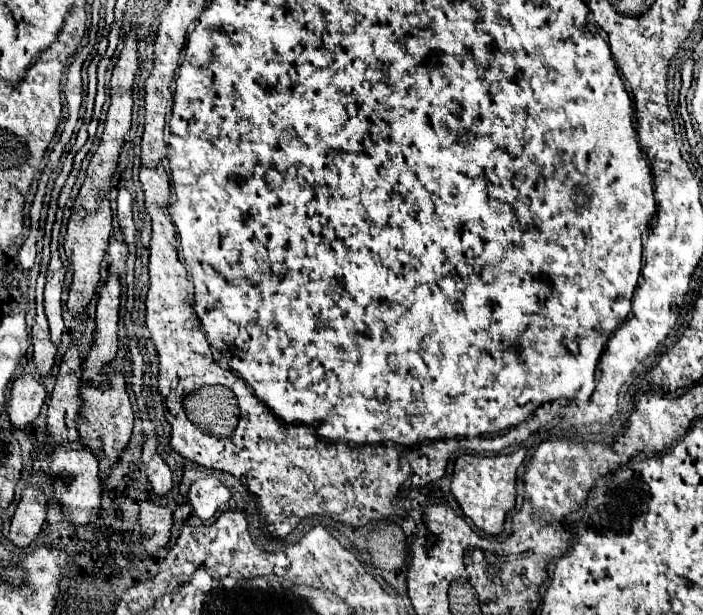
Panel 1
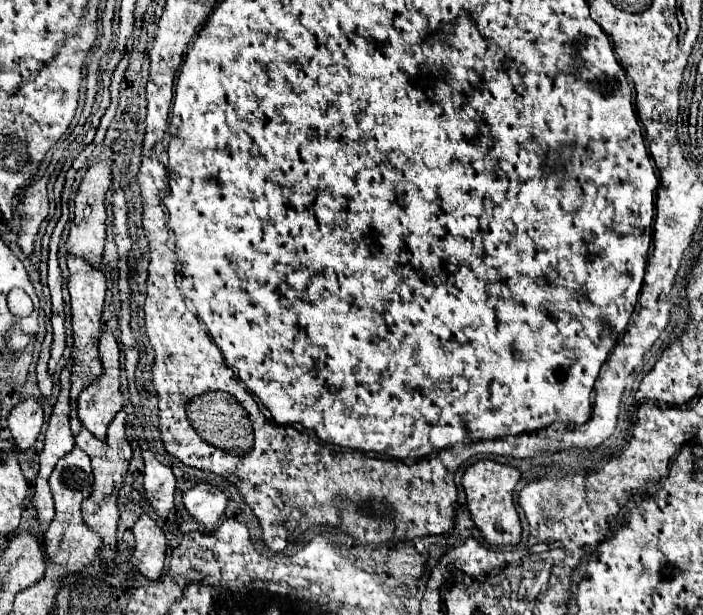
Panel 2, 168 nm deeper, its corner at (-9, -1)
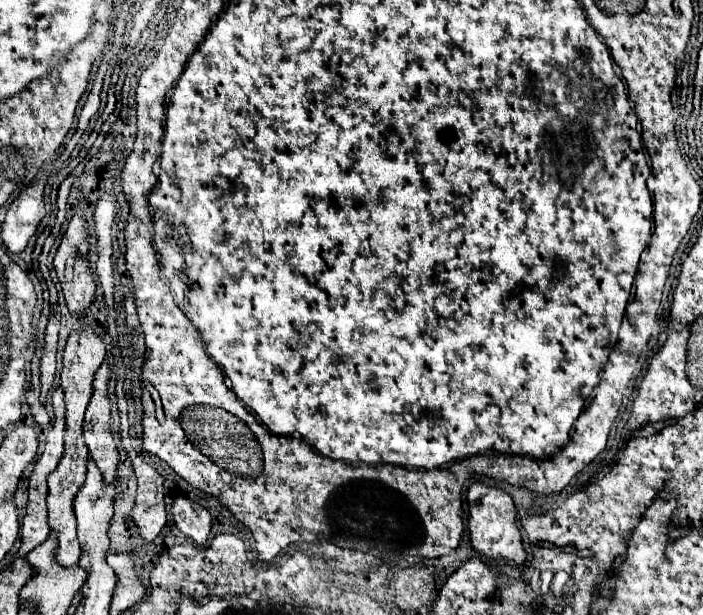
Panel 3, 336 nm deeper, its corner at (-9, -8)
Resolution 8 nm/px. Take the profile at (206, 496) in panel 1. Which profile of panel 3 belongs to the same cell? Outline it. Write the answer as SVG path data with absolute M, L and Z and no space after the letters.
M176 498L172 508L172 520L176 524L176 528L192 538L194 544L204 546L212 528L212 516L206 508L202 508L200 504L188 500L188 498Z

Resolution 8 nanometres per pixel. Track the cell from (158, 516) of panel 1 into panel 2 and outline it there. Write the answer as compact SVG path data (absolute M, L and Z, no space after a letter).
M148 513L140 515L132 531L136 537L136 549L130 563L144 577L158 579L164 569L164 559L166 559L166 549L168 549L166 533Z

